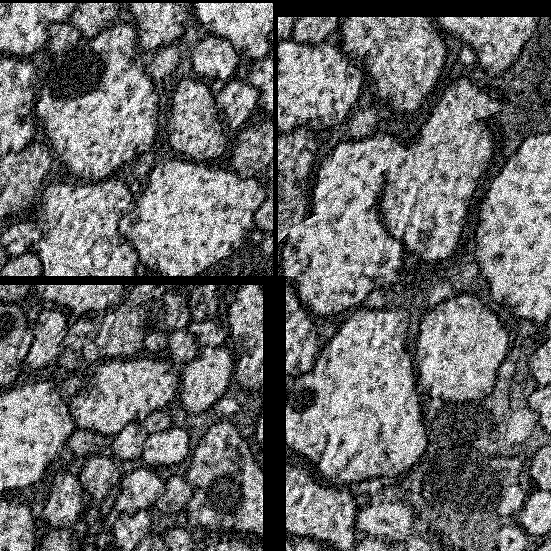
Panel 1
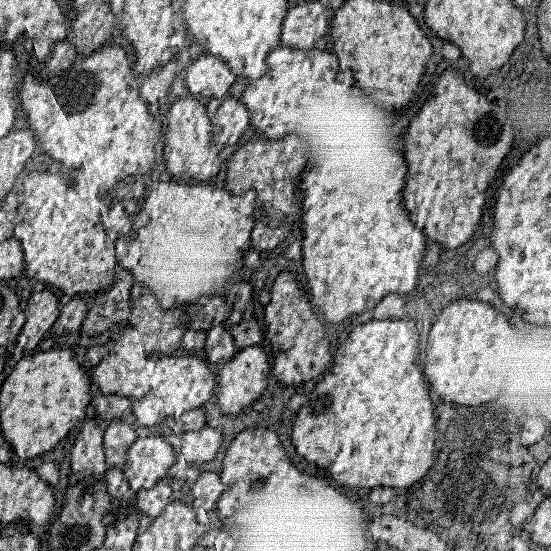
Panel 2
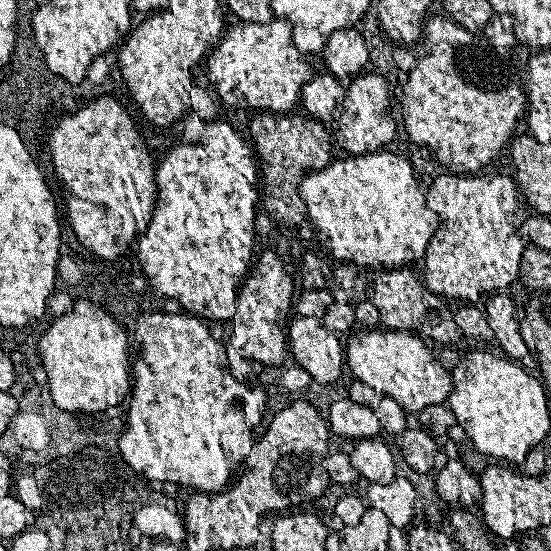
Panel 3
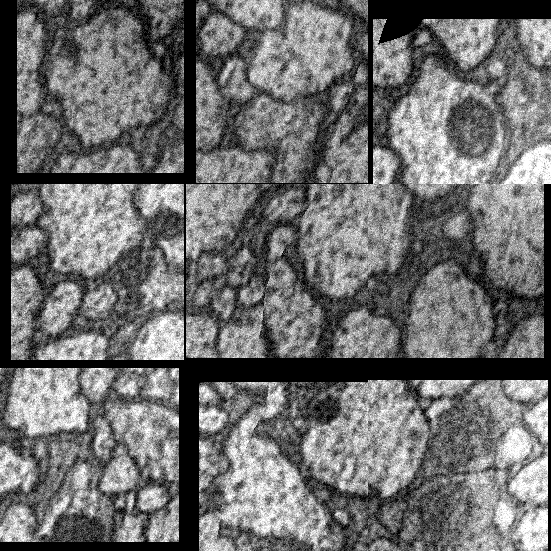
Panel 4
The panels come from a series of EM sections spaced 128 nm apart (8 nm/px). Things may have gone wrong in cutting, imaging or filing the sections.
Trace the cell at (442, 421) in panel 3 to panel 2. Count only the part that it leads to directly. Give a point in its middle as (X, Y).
(112, 408)

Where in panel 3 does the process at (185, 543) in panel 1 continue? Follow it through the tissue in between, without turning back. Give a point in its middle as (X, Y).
(349, 509)

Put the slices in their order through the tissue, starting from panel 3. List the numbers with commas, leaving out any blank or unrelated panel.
3, 1, 2, 4

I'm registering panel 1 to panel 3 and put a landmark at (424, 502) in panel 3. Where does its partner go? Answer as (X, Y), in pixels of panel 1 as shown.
(95, 531)

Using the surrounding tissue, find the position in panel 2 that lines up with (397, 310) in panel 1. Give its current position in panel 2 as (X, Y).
(409, 318)

